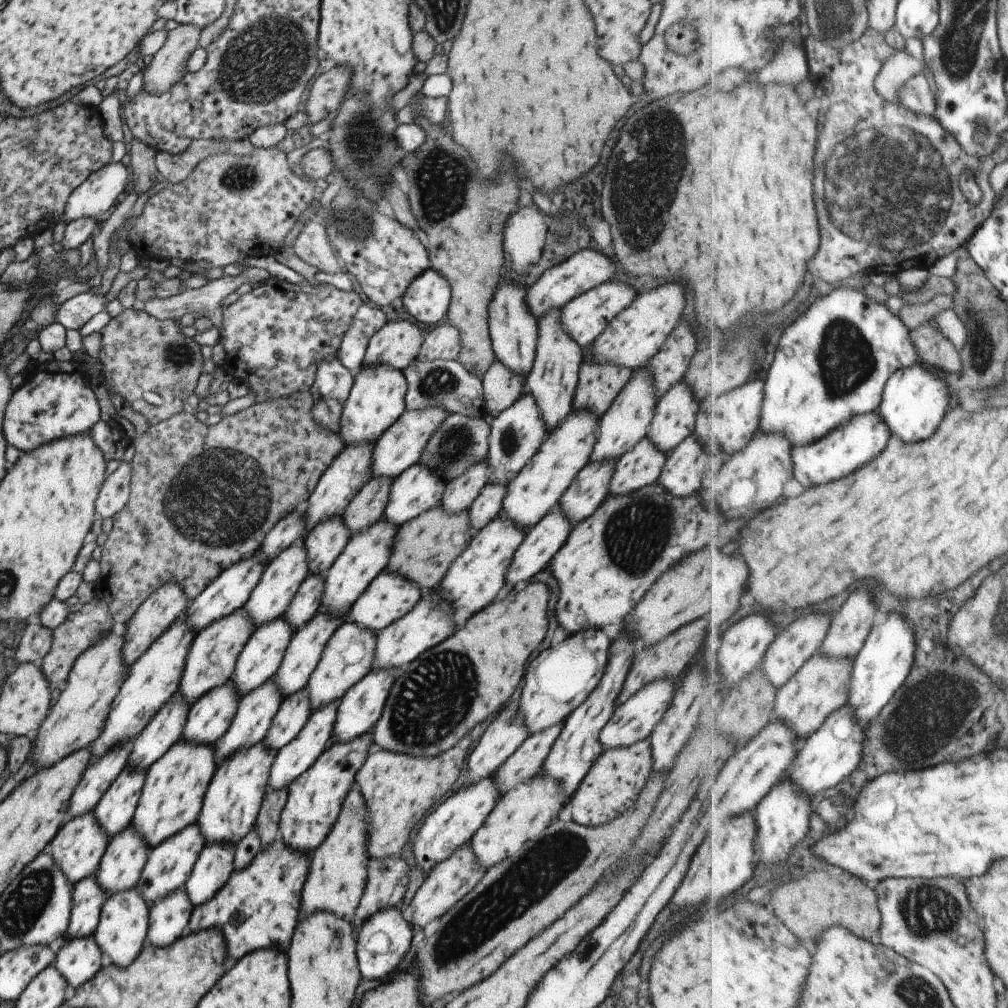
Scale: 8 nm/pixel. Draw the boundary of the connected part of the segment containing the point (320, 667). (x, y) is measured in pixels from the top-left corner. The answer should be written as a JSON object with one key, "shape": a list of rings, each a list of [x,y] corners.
{"shape":[[[345,620],[335,629],[327,639],[317,666],[306,682],[305,692],[310,700],[310,712],[330,702],[338,702],[350,686],[361,680],[372,669],[375,634],[370,628],[363,628]]]}

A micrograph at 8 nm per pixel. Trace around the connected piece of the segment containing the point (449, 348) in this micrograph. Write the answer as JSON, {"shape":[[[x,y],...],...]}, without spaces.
{"shape":[[[446,321],[443,324],[437,324],[433,330],[425,332],[414,361],[429,362],[437,359],[455,361],[460,348],[458,328]]]}

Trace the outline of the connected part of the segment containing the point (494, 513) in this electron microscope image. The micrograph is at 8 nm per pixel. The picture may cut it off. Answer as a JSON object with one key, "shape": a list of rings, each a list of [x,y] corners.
{"shape":[[[487,483],[468,508],[468,523],[472,533],[483,528],[491,519],[499,516],[506,484]]]}

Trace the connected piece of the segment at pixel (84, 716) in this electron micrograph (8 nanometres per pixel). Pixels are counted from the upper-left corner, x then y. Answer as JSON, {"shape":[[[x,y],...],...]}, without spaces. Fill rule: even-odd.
{"shape":[[[109,631],[101,640],[86,648],[72,664],[66,686],[48,715],[38,726],[32,769],[48,767],[74,750],[89,745],[103,730],[111,701],[126,679],[128,668],[122,663],[124,636]]]}

